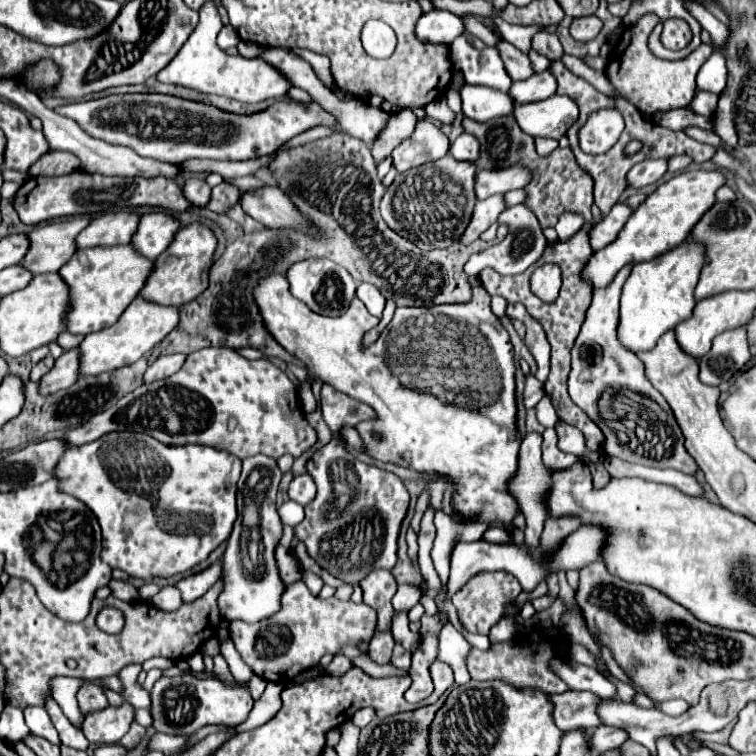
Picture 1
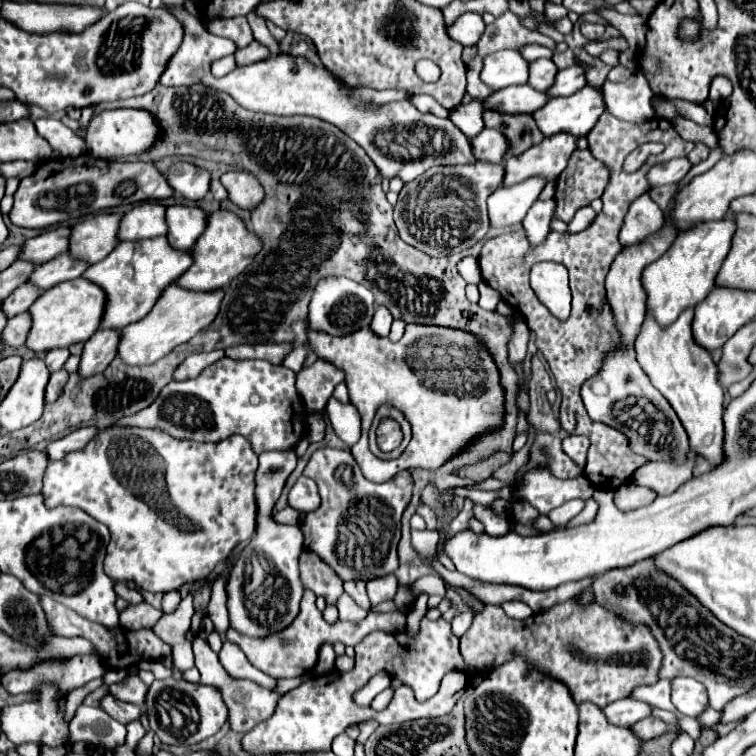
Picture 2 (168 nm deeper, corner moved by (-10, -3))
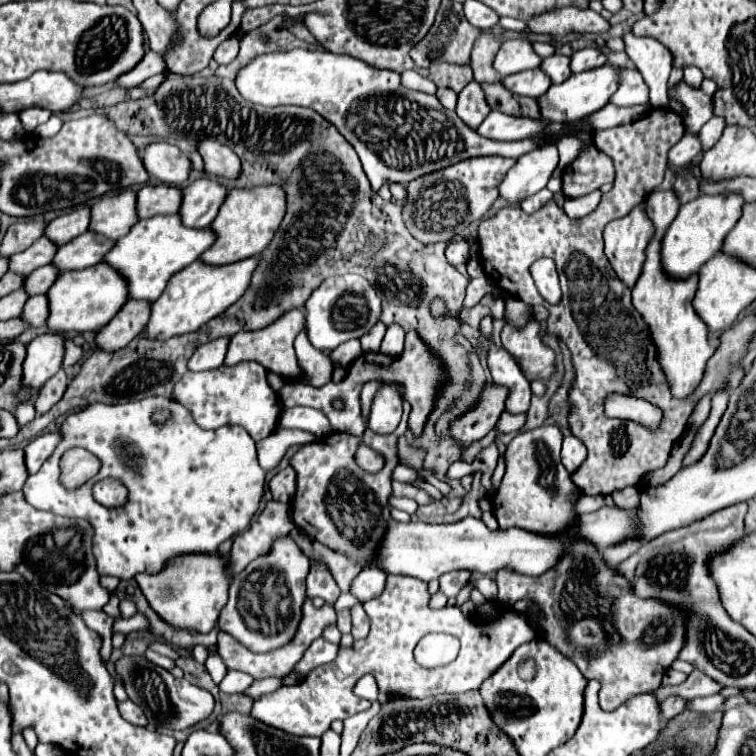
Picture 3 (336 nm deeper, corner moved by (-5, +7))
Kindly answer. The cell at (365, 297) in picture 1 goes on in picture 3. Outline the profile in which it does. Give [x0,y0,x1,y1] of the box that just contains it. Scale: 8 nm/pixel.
[361,324,385,352]

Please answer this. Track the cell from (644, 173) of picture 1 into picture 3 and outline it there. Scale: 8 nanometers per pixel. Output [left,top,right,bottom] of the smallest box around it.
[669,132,703,166]

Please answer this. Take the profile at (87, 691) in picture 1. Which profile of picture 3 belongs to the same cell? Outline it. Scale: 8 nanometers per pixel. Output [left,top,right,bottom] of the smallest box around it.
[119,700,147,726]

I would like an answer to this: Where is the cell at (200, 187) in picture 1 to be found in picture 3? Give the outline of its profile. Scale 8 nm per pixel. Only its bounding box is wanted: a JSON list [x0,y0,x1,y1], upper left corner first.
[141,142,191,186]

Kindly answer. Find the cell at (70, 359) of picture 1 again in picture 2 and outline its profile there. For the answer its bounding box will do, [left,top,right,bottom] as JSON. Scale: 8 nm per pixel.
[78,330,118,378]

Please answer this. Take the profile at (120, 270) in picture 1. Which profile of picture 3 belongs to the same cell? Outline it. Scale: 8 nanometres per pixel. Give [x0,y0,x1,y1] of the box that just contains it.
[105,214,217,302]

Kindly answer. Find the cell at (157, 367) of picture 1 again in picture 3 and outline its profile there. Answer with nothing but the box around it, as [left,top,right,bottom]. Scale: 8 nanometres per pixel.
[189,336,229,372]

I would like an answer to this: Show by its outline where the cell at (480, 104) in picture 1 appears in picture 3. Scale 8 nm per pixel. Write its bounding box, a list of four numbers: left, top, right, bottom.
[501,68,551,98]

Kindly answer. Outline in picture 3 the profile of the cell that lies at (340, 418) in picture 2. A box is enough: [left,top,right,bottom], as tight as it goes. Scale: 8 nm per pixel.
[295,328,333,386]

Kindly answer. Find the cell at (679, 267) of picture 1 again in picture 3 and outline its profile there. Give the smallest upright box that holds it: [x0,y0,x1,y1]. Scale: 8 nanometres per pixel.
[661,192,745,278]

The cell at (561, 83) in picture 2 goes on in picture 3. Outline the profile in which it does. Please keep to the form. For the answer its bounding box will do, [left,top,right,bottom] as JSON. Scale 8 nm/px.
[571,48,607,72]

